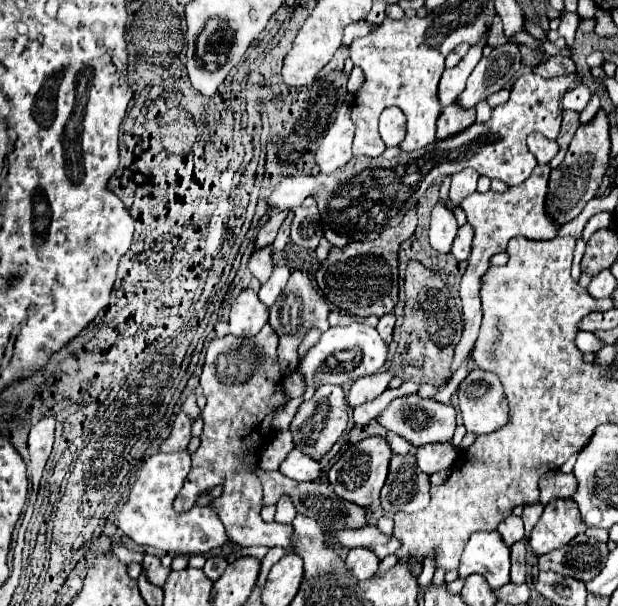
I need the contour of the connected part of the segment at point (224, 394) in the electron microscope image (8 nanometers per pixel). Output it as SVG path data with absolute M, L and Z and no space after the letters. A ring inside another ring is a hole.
M265 325L251 339L237 339L233 335L227 335L209 343L207 361L201 373L201 387L207 397L207 405L201 411L201 417L205 421L201 447L191 455L193 467L175 499L175 511L189 511L199 493L213 489L215 485L223 485L223 493L210 506L219 516L231 539L235 539L235 545L265 545L288 550L292 546L293 527L281 523L265 523L259 517L261 487L259 479L255 479L251 471L251 461L245 457L247 451L259 449L267 439L273 437L273 409L287 401L275 353L277 341L279 339L271 325Z

